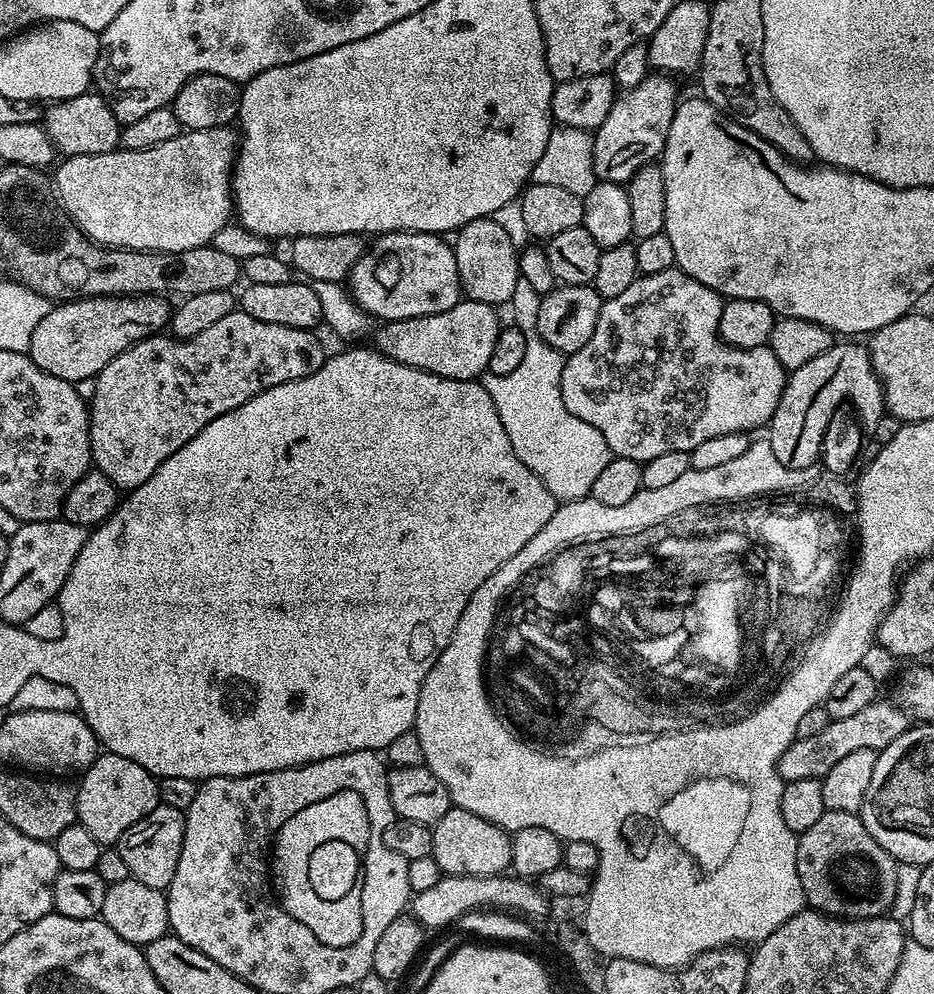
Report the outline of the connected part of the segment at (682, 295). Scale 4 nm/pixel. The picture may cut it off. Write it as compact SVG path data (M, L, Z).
M678 267L670 270L661 270L658 274L646 274L637 276L634 282L630 282L628 289L618 294L618 298L610 298L603 301L598 314L598 326L594 326L594 334L590 334L590 342L582 346L582 350L571 353L564 361L562 370L562 402L566 402L566 410L574 414L574 418L582 418L582 422L590 422L602 438L606 438L606 446L613 456L630 458L641 462L650 458L658 458L658 454L670 454L670 450L687 452L694 450L694 446L707 442L710 438L718 438L718 434L734 434L742 432L751 433L751 428L763 429L771 421L774 410L784 393L784 381L786 370L778 358L774 358L771 348L735 348L730 346L720 336L718 322L722 318L724 300L710 286L702 286L690 274L686 274Z

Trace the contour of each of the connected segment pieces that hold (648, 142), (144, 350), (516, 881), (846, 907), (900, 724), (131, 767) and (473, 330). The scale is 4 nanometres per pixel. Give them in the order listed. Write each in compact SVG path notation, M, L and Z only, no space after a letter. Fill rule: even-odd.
M649 74L638 86L627 89L612 105L610 114L606 114L606 122L598 126L592 138L592 169L597 181L605 180L611 184L627 185L628 180L642 166L661 159L666 138L670 134L670 122L674 122L674 114L678 103L676 83L668 74Z
M237 310L226 314L226 318L221 318L219 322L214 322L214 326L209 326L207 330L202 330L202 334L198 334L189 340L178 340L168 334L157 334L147 336L145 340L139 340L136 344L132 344L122 354L115 356L94 377L96 385L94 386L94 394L90 401L88 429L90 430L92 462L95 471L106 474L106 478L110 478L110 482L114 482L117 489L120 490L131 490L142 486L142 482L146 482L146 478L150 478L150 474L154 474L154 470L158 470L158 466L162 466L162 462L166 462L166 458L170 458L170 454L174 454L174 450L178 450L186 442L190 442L190 438L194 438L198 430L202 430L210 422L214 422L214 418L218 418L222 414L226 414L230 410L242 406L251 396L262 394L282 382L306 378L310 374L317 372L324 364L326 351L324 352L319 338L315 336L316 334L315 331L307 328L274 326L270 322L258 322L258 318L250 318L250 314Z
M501 874L498 876L445 876L441 875L440 881L431 890L422 890L415 893L410 900L410 915L426 930L444 928L447 924L455 925L468 912L481 910L499 910L511 914L526 914L540 916L548 908L549 897L541 892L531 879L521 878L515 874Z
M825 810L810 830L799 833L796 861L809 909L845 920L869 920L885 915L892 907L898 886L898 861L874 842L874 834L866 830L857 813Z
M878 698L870 706L858 710L858 714L850 714L850 718L829 719L826 730L812 735L810 738L802 738L792 743L782 754L776 769L780 771L783 780L797 780L798 778L814 778L820 780L830 769L846 754L854 750L874 750L890 746L894 738L898 738L910 727L910 717L899 704L891 699ZM889 700L889 701L888 701Z
M105 751L97 755L90 767L79 777L76 788L76 819L102 846L119 845L122 834L134 826L160 803L160 785L138 762L122 758L122 754Z
M462 298L442 314L381 323L374 347L394 362L402 362L435 376L451 380L476 380L488 371L494 342L498 342L502 321L496 314L495 307Z

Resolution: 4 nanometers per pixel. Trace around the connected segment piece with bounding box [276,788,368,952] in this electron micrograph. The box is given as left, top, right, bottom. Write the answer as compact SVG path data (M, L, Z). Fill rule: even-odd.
M339 788L333 790L326 802L317 804L304 812L300 812L296 818L288 820L284 824L284 828L280 828L282 838L278 840L276 846L276 874L280 878L276 878L278 890L284 896L282 902L284 906L298 916L300 920L306 922L307 927L304 932L308 932L308 936L312 936L312 940L316 940L316 944L320 944L320 948L332 948L332 952L348 952L348 948L356 948L356 944L360 944L360 936L364 936L364 922L362 920L350 920L350 916L338 916L338 914L330 914L330 906L326 906L326 902L322 904L310 890L308 890L308 882L306 882L306 854L310 854L312 844L316 838L324 840L326 836L332 838L332 834L326 832L344 832L344 828L340 826L342 822L346 824L360 824L364 826L364 812L368 810L367 797L357 788ZM346 818L346 820L342 820ZM328 822L334 822L334 826L328 826Z

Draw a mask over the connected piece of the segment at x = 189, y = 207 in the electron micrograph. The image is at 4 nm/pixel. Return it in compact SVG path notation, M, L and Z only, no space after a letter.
M231 127L207 128L197 132L184 130L170 138L170 142L158 142L158 146L150 146L146 150L120 148L106 154L61 159L56 180L54 176L54 192L68 219L95 244L139 252L181 252L206 248L227 226L228 216L230 220L234 212L232 169L236 167L237 151L238 136Z

